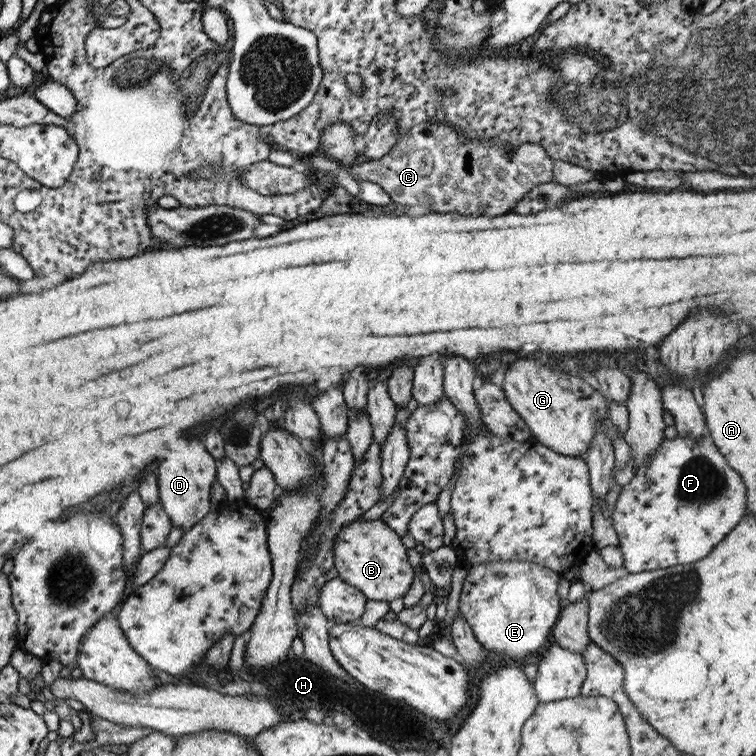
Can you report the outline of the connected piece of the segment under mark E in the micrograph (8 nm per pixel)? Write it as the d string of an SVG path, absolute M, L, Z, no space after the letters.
M526 560L493 561L469 567L458 599L458 611L483 650L502 661L523 662L543 652L551 626L560 613L557 582L560 574Z

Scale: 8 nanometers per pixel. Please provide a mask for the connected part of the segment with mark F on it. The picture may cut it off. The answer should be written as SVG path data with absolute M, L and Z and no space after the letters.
M709 437L664 439L657 454L639 464L632 478L620 486L620 492L611 514L612 527L616 532L623 557L622 566L628 573L664 569L689 564L709 554L709 551L741 520L745 514L745 488L724 456Z

